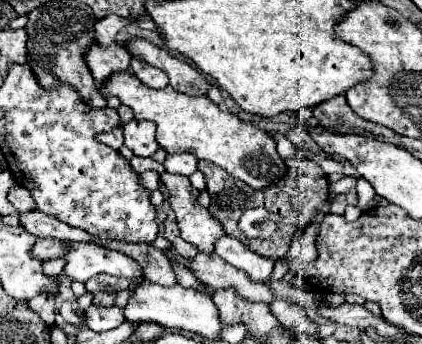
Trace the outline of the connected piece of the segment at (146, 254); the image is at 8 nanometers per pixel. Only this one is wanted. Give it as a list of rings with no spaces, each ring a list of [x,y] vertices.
[[[95,237],[95,239],[101,241],[101,243],[105,243],[105,245],[109,245],[111,249],[127,253],[135,261],[139,259],[141,265],[145,265],[145,275],[147,275],[149,281],[155,281],[155,283],[177,283],[175,273],[173,273],[173,269],[169,265],[167,257],[161,253],[161,249],[151,247],[151,245],[143,245],[143,243],[129,245],[129,243],[109,241],[109,239],[99,239],[99,237]]]

